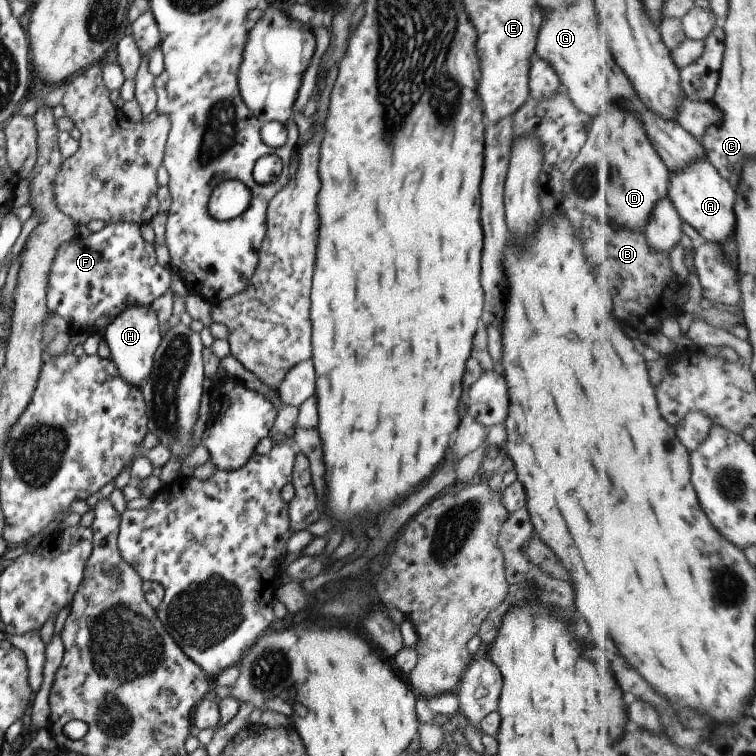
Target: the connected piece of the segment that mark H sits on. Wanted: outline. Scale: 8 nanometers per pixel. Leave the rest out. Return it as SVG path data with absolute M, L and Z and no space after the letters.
M128 306L108 324L103 334L104 342L108 344L110 358L116 364L120 378L126 380L130 386L140 389L150 378L155 352L161 344L161 336L156 312L146 306Z

